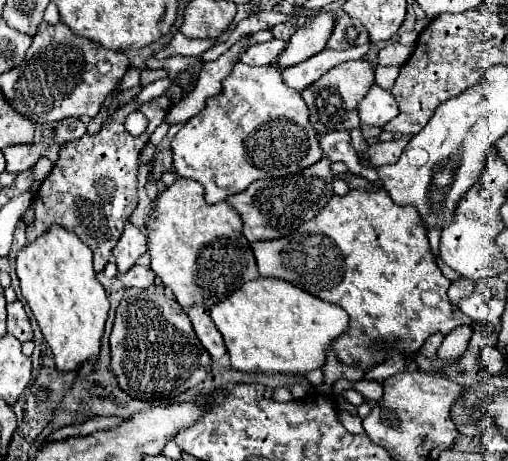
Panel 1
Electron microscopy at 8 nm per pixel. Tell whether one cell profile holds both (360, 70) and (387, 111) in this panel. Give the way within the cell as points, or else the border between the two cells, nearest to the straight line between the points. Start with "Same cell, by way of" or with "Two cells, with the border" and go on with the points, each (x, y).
Two cells, with the border (362, 124), (358, 113), (359, 102), (361, 102), (361, 100), (365, 98), (365, 96), (369, 93), (369, 90), (376, 84)

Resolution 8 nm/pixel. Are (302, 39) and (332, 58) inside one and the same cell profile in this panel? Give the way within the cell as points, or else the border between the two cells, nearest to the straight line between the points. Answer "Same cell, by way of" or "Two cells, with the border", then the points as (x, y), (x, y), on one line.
Two cells, with the border (282, 71), (285, 68), (296, 66), (308, 60), (311, 56), (315, 56), (315, 54), (322, 52), (327, 47)

